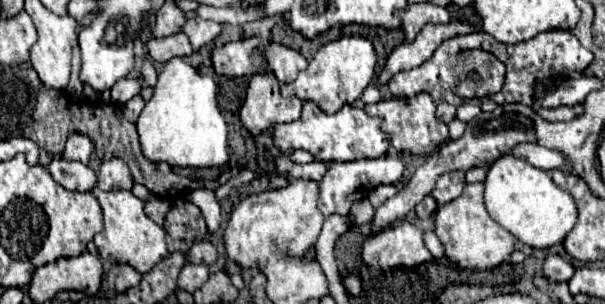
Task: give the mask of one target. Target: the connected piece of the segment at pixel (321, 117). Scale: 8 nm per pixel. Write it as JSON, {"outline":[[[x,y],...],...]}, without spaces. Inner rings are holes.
{"outline":[[[313,101],[303,103],[303,113],[289,125],[273,125],[273,143],[281,151],[305,149],[319,161],[357,161],[387,153],[391,137],[381,129],[381,119],[367,115],[361,107],[343,105],[335,115],[321,111]]]}

